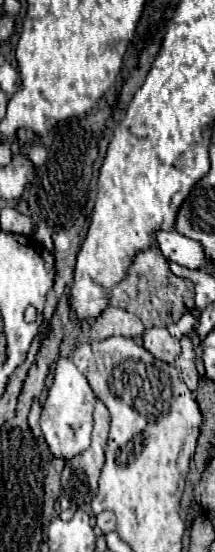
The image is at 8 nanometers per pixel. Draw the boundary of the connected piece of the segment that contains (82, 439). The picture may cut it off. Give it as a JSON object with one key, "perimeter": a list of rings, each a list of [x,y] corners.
{"perimeter":[[[58,357],[52,385],[48,387],[48,395],[42,403],[42,417],[40,427],[42,435],[56,457],[72,459],[74,455],[82,453],[90,445],[90,431],[92,431],[92,411],[94,411],[96,395],[92,393],[86,377],[76,369],[70,357]]]}

